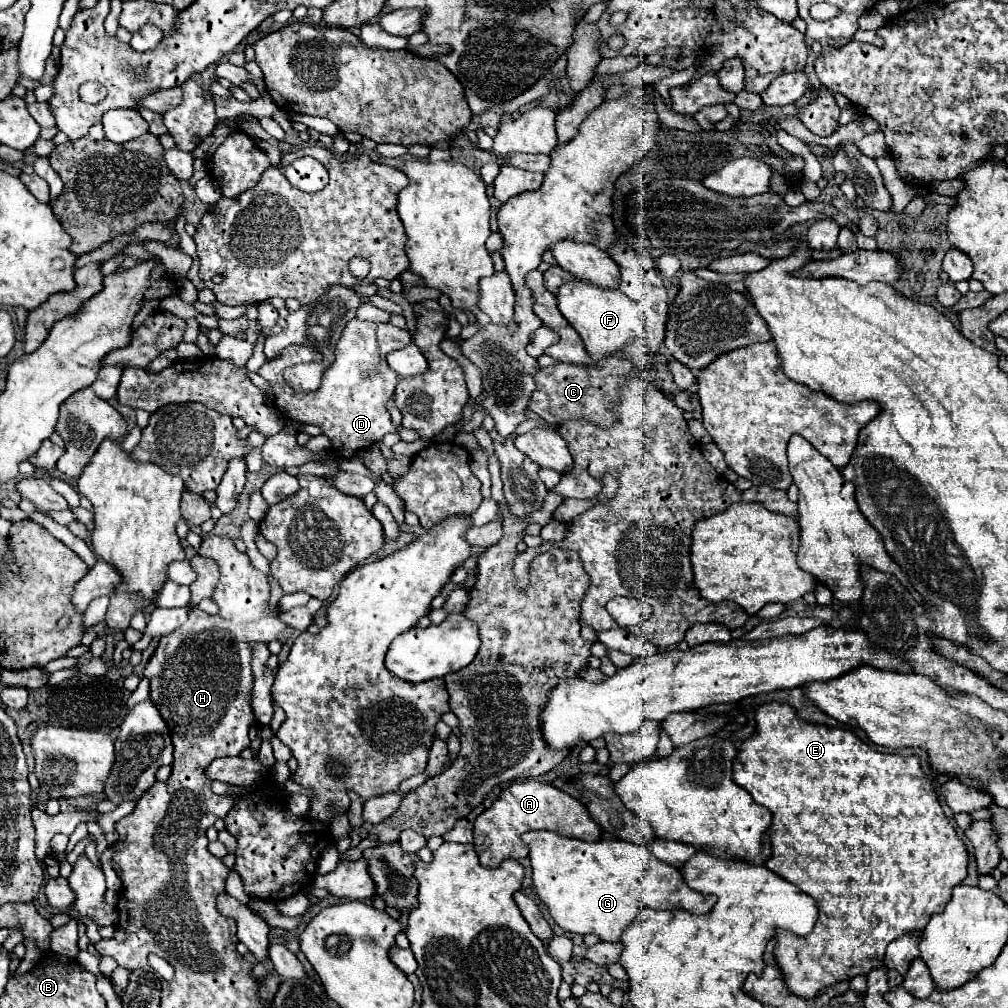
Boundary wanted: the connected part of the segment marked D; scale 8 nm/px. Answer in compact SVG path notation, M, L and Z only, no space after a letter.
M353 319L351 323L347 323L347 327L341 333L339 343L335 345L335 363L333 367L323 375L323 383L319 387L319 391L293 391L285 379L283 379L283 369L289 365L297 365L297 363L311 363L311 361L321 361L321 353L313 347L293 344L291 347L285 347L281 351L281 355L273 357L271 361L267 361L261 369L259 375L263 379L267 379L275 391L275 409L281 411L283 417L303 423L303 425L317 425L321 429L321 433L325 437L329 437L331 441L331 449L329 453L341 459L351 459L353 455L357 455L359 451L369 449L373 443L381 441L387 433L395 433L397 427L391 421L389 411L385 409L385 403L393 397L393 391L397 387L399 375L395 371L391 371L391 367L387 365L387 355L395 349L403 349L411 343L411 335L405 329L393 327L391 323L369 323L369 321L359 321Z

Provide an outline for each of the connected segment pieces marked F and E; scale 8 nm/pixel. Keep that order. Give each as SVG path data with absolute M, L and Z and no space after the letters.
M575 279L561 287L557 301L563 317L577 329L587 353L595 359L601 359L615 351L623 351L623 347L631 339L639 339L645 333L645 317L641 309L621 291L599 289L585 281Z
M771 701L761 705L755 711L755 723L757 723L757 731L739 745L737 755L733 759L733 781L739 787L743 787L745 791L749 791L751 797L759 805L767 807L773 813L771 835L769 835L771 837L771 845L773 845L773 857L767 859L765 867L769 871L777 873L779 877L791 881L793 885L797 885L799 889L803 889L807 895L811 895L817 901L819 919L817 919L817 923L815 923L815 927L813 927L813 931L809 935L799 937L795 933L789 933L789 931L775 931L775 939L777 939L775 959L777 959L777 965L785 973L787 987L795 995L811 999L823 987L839 983L839 981L845 981L845 979L853 979L855 975L867 975L871 969L881 967L885 949L893 939L897 939L897 937L901 937L905 933L915 933L915 931L925 929L927 919L931 919L933 913L943 911L943 907L951 899L953 887L963 883L963 879L967 877L969 855L967 855L965 843L957 837L953 825L945 817L932 782L923 774L918 756L901 757L901 755L897 754L879 753L879 751L871 749L867 743L863 743L853 731L807 723L807 721L797 717L797 711L791 705L779 703L779 701Z

